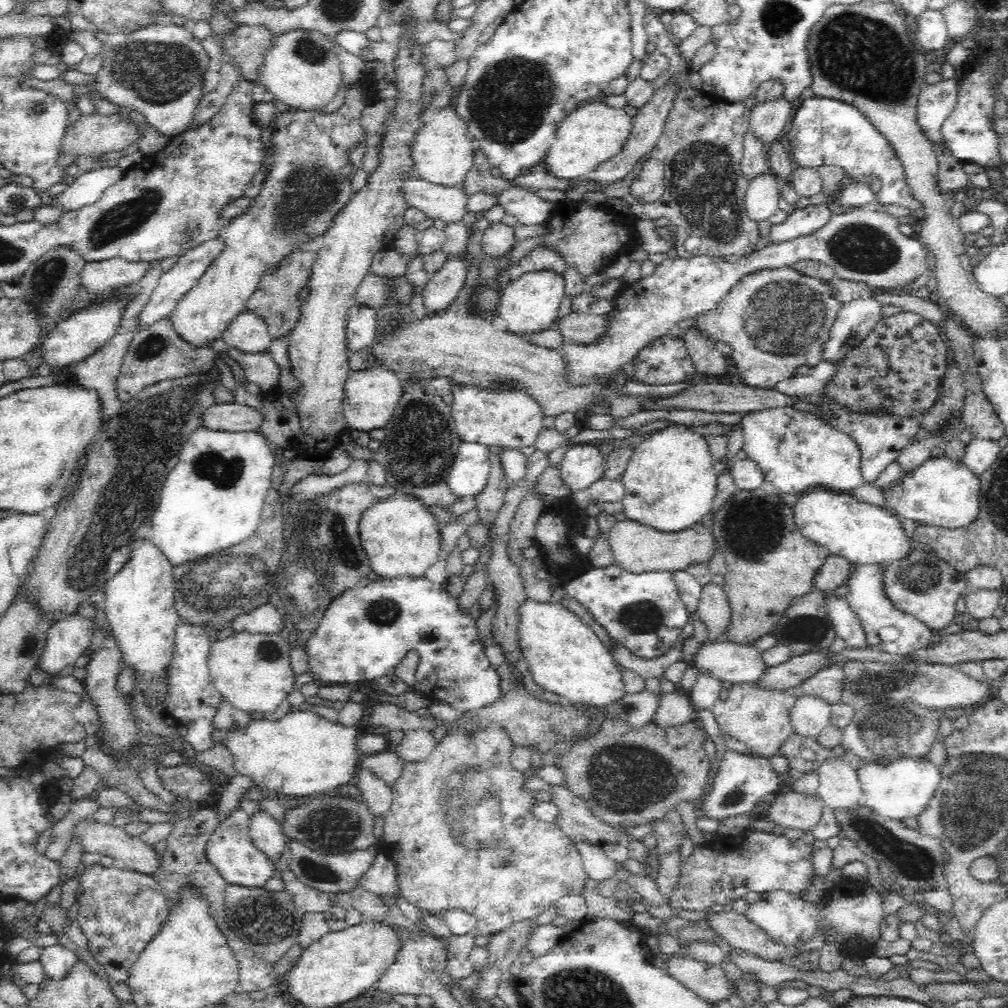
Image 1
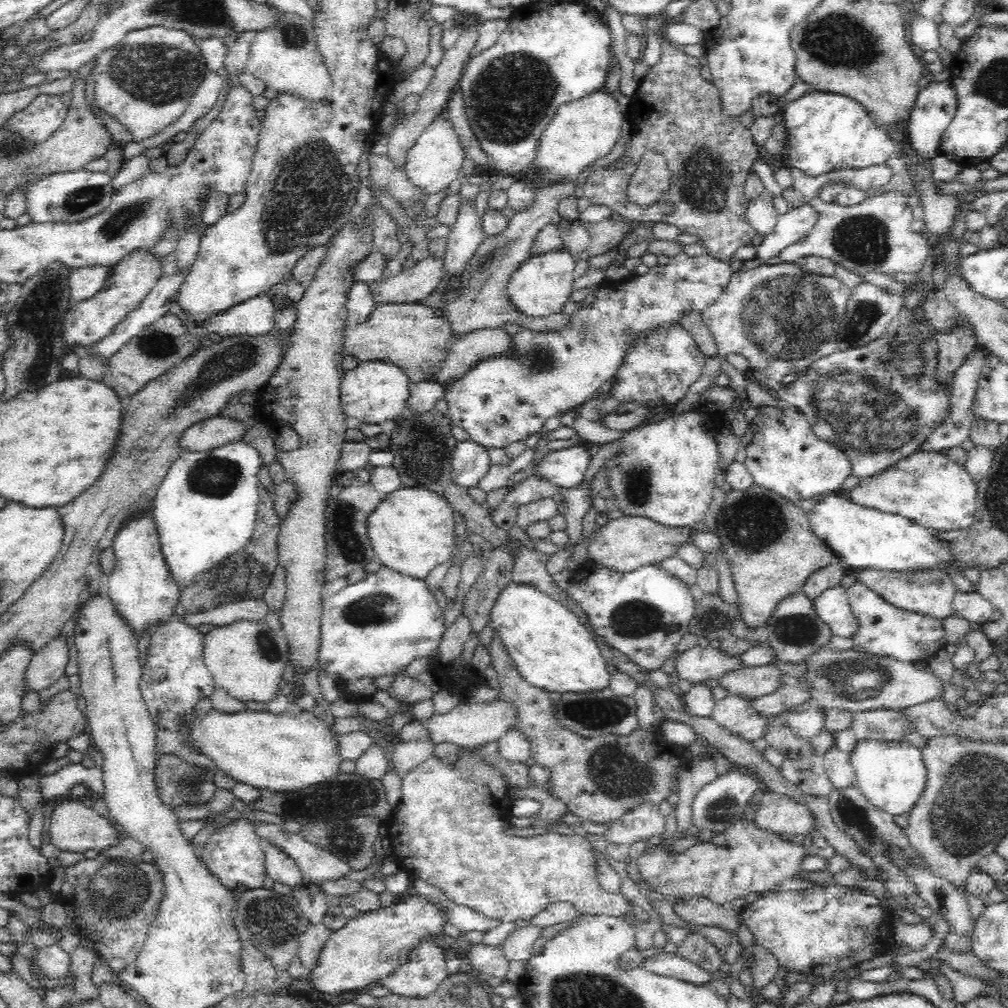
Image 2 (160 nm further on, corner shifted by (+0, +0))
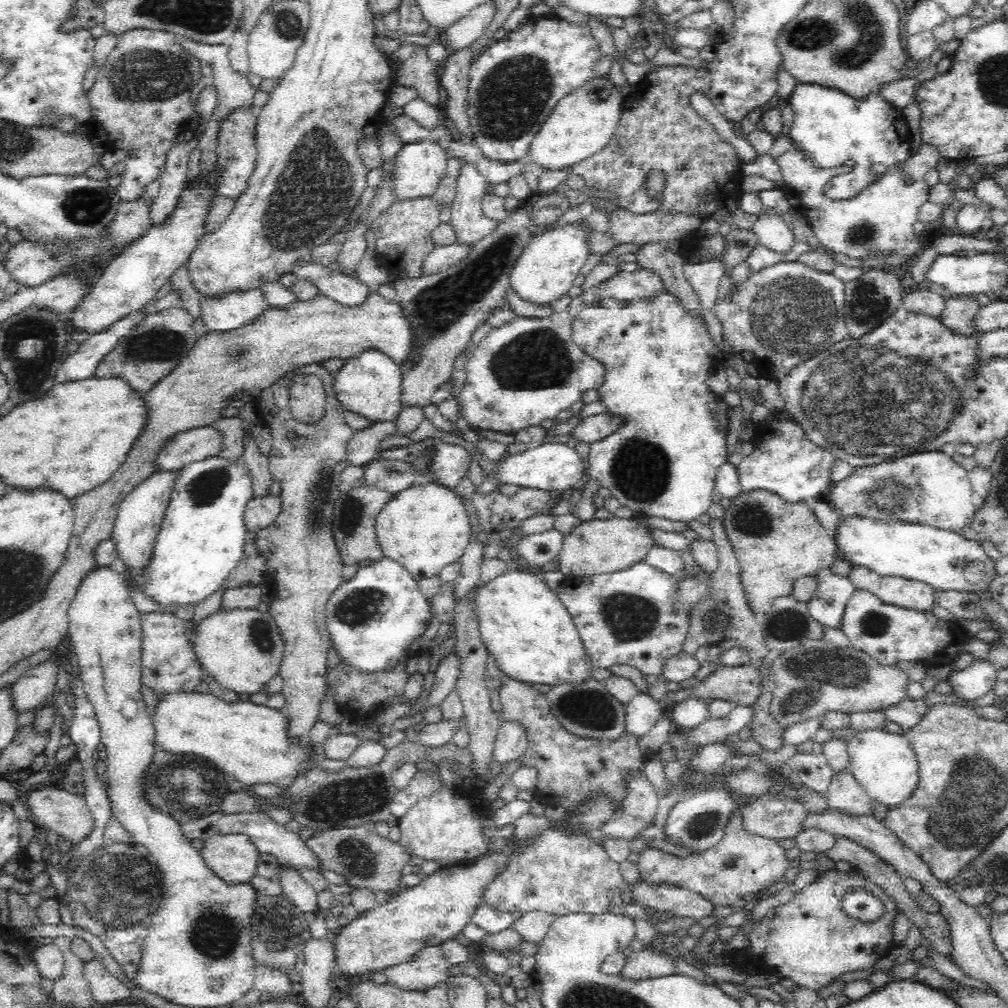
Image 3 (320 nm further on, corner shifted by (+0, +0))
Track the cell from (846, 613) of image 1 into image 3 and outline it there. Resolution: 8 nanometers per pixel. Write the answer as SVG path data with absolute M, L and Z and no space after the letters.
M824 568L818 572L816 594L807 602L808 612L820 625L838 630L842 627L844 610L855 590L847 576Z

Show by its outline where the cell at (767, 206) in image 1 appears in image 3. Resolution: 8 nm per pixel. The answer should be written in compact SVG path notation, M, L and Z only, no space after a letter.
M764 210L756 216L757 220L751 228L756 234L761 245L778 251L781 258L786 252L790 254L796 239L792 230L782 220L784 216L778 216L774 210Z

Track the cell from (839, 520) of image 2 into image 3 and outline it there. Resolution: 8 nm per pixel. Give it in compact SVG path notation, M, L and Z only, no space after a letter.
M839 514L836 534L834 534L833 539L842 558L850 562L853 567L864 566L882 576L899 576L909 580L925 582L936 590L966 592L986 590L987 582L997 574L994 567L995 560L990 559L977 542L964 538L961 533L922 525L922 523L908 523L902 519L870 518L866 515L842 516L842 514Z

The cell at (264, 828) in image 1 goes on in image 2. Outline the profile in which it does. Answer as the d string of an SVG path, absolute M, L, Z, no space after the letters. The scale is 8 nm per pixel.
M264 837L261 838L260 844L267 876L270 876L274 882L288 885L290 888L303 882L298 865L284 852L284 849Z

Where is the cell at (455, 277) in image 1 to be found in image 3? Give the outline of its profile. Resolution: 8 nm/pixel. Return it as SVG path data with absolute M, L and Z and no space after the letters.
M462 161L463 168L456 186L452 204L452 227L458 246L473 246L486 238L498 223L492 222L483 212L482 202L486 194L486 180L476 171L476 165Z

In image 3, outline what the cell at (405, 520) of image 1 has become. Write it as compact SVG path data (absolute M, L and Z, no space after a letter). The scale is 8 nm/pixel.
M432 482L394 493L379 510L374 530L383 556L397 562L414 578L438 576L444 566L458 561L472 534L468 507L456 492Z

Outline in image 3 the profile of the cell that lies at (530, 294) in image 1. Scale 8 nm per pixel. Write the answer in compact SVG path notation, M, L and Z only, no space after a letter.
M581 223L565 225L534 235L515 262L510 274L510 287L524 302L552 304L574 287L574 280L579 276L590 254L588 231L581 226Z

